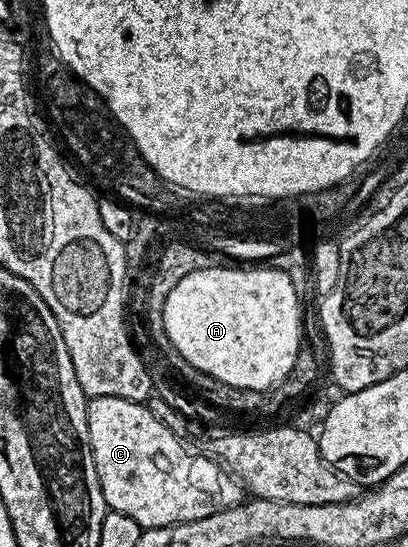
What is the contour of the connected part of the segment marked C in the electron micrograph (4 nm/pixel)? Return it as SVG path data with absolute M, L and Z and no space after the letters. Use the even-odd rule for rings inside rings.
M99 397L90 398L88 405L89 444L108 510L127 513L127 517L139 521L139 525L144 529L195 521L199 517L207 517L211 513L242 502L241 484L208 454L192 455L181 444L184 443L182 436L171 433L171 429L167 429L167 425L163 425L159 417L151 414L145 403L132 403L119 397Z

